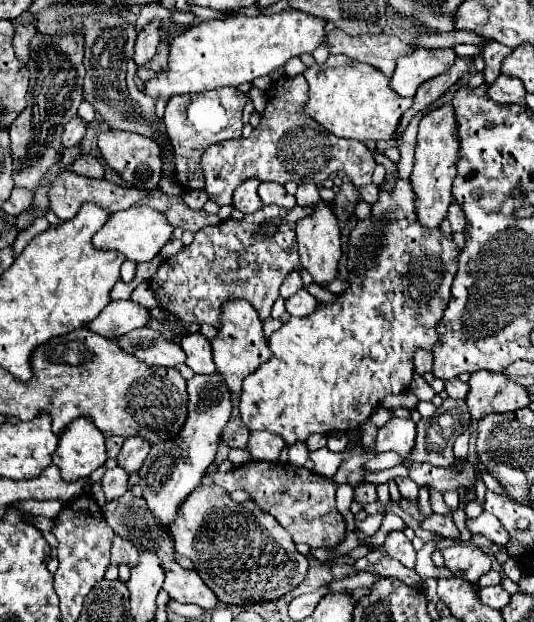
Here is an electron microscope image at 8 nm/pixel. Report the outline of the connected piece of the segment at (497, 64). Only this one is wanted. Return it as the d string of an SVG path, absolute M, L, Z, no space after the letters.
M487 41L487 43L483 45L481 55L483 55L483 59L485 59L485 71L483 71L483 73L485 73L487 85L491 85L491 83L499 77L503 59L505 59L511 51L513 51L511 47L505 47L505 45L497 43L497 41Z

